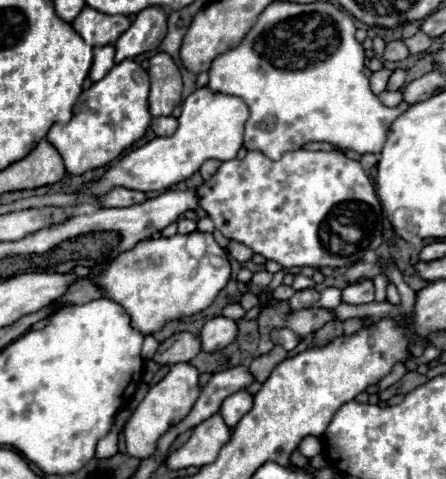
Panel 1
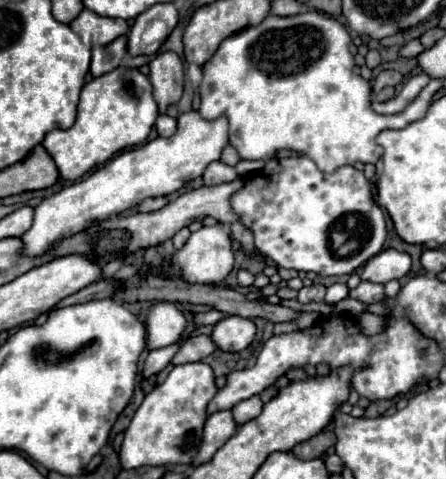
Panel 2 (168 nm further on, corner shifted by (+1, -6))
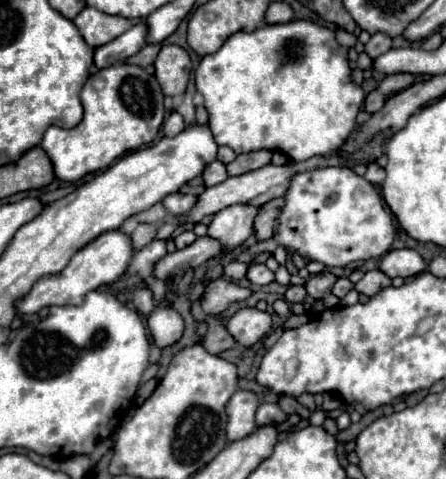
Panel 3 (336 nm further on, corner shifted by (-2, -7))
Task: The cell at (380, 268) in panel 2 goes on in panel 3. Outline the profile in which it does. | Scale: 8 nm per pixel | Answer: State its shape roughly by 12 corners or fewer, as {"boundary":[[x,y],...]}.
{"boundary":[[391,249],[379,269],[387,277],[415,277],[425,261],[415,249]]}

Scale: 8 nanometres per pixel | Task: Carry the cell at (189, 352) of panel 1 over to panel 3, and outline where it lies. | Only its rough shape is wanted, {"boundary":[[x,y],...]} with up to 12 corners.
{"boundary":[[203,315],[207,335],[201,345],[207,353],[219,355],[235,347],[217,317]]}

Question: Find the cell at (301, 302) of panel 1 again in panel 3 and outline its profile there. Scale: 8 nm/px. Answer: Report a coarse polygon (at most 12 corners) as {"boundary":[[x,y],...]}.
{"boundary":[[329,271],[313,275],[305,285],[307,295],[325,299],[337,277]]}

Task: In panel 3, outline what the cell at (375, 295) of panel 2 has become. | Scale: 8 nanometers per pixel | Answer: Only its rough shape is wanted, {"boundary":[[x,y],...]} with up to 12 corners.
{"boundary":[[379,269],[367,271],[355,289],[373,297],[389,285],[391,279]]}

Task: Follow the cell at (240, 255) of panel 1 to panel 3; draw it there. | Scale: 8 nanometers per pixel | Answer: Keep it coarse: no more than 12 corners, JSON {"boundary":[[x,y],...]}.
{"boundary":[[279,199],[265,203],[255,221],[257,241],[273,235]]}

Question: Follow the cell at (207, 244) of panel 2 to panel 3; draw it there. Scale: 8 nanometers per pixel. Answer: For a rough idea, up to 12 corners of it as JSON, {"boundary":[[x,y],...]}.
{"boundary":[[227,207],[207,237],[235,251],[251,235],[255,207]]}

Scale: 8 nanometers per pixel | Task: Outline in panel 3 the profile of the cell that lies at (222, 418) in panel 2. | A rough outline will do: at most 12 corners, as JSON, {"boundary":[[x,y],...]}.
{"boundary":[[237,391],[227,403],[227,443],[255,429],[259,399]]}

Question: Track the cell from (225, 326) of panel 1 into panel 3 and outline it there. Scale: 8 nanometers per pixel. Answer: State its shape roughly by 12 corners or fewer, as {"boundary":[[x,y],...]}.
{"boundary":[[239,309],[227,331],[243,347],[255,345],[269,329],[271,315]]}

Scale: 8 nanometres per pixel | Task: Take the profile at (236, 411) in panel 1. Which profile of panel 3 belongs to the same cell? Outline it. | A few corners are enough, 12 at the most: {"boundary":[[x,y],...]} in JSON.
{"boundary":[[277,403],[261,405],[255,413],[257,427],[277,425],[287,419]]}

